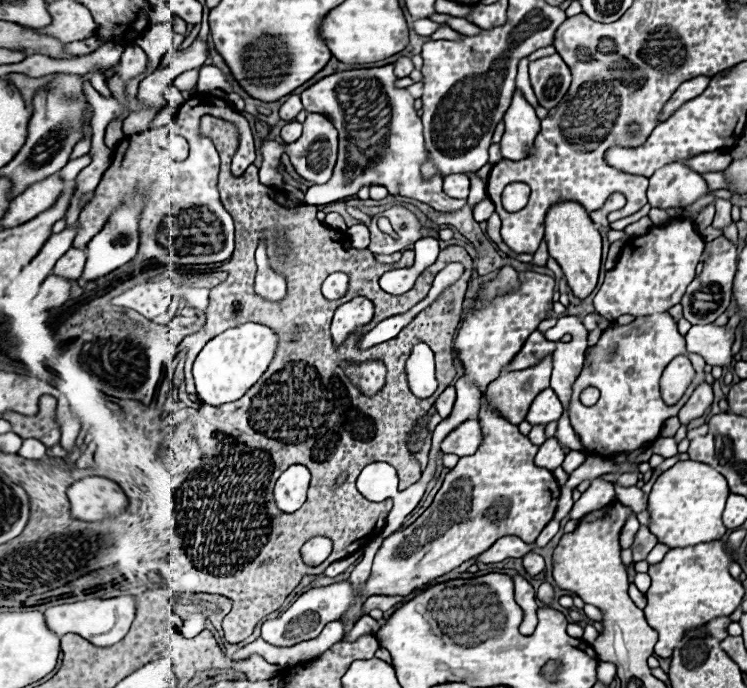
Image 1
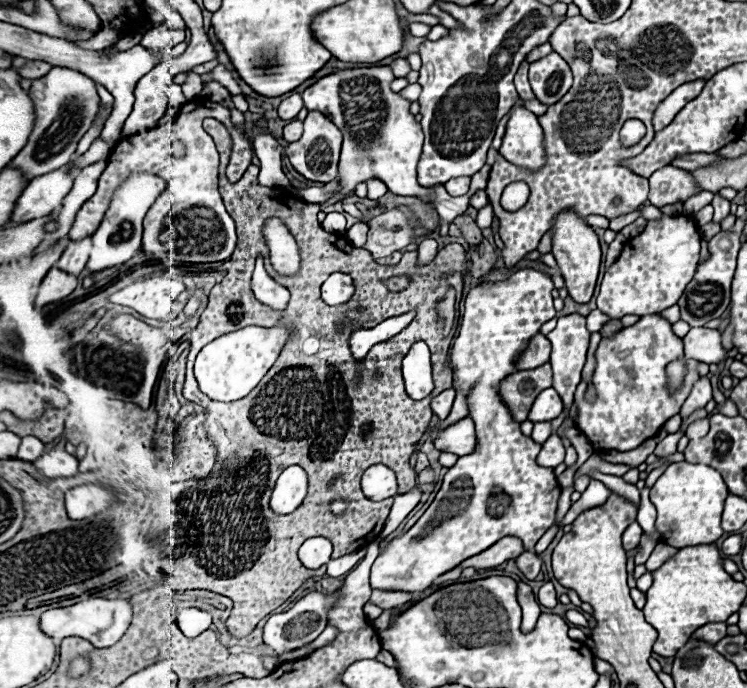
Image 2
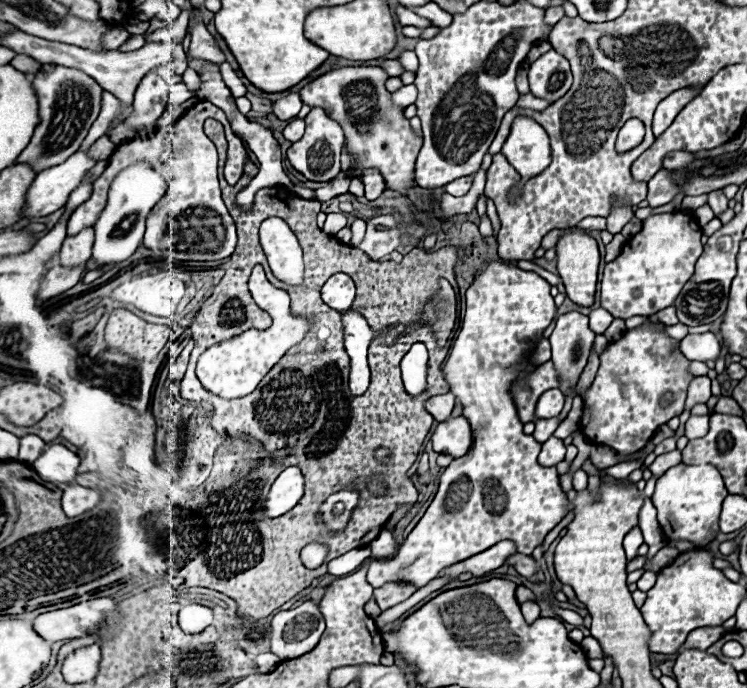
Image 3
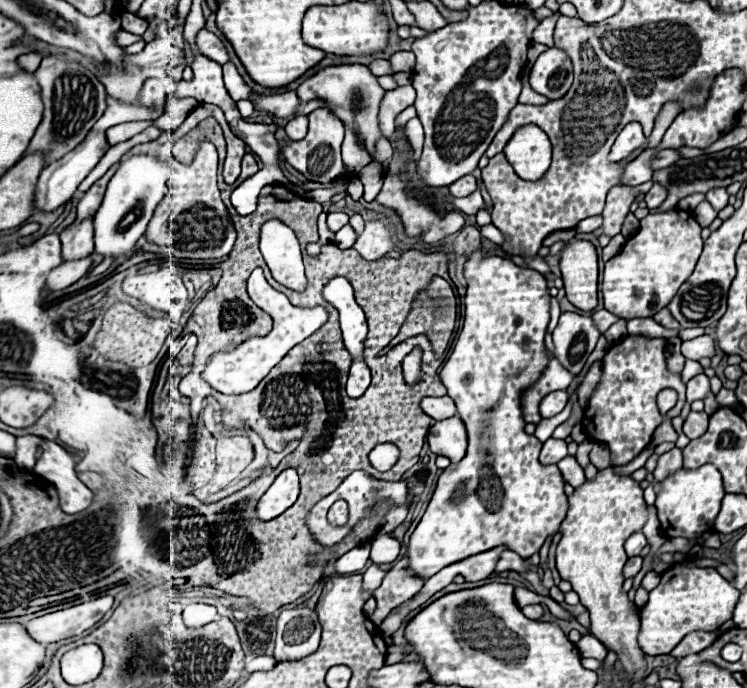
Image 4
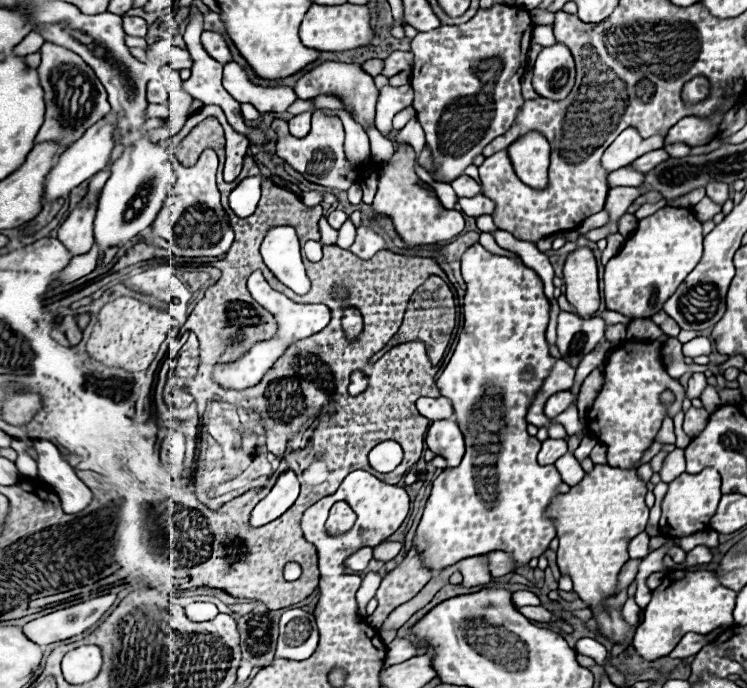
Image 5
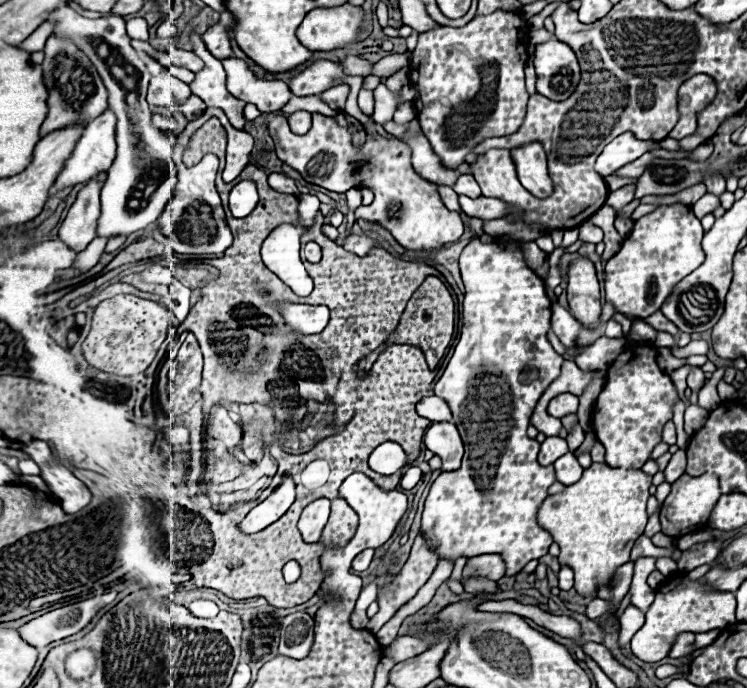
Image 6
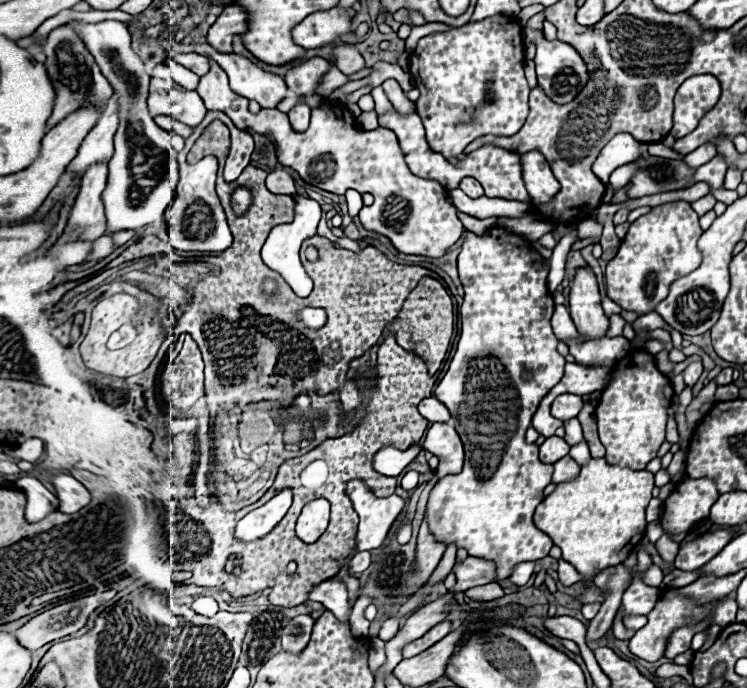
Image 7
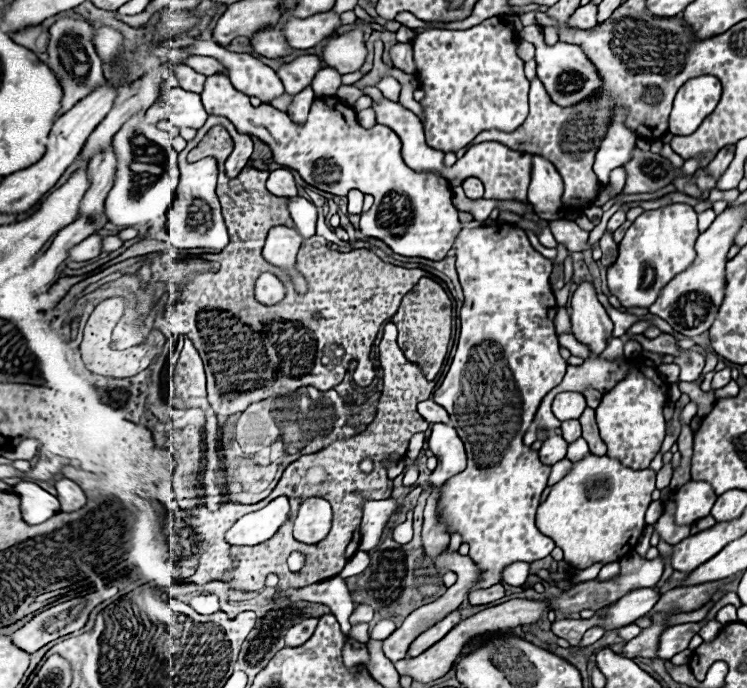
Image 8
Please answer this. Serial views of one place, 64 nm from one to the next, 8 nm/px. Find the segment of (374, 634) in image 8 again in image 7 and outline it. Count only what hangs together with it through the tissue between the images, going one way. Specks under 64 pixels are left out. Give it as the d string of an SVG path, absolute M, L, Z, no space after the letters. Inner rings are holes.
M388 618L388 620L380 626L380 630L378 630L378 638L384 640L384 642L388 642L388 640L398 632L398 628L400 628L398 618Z

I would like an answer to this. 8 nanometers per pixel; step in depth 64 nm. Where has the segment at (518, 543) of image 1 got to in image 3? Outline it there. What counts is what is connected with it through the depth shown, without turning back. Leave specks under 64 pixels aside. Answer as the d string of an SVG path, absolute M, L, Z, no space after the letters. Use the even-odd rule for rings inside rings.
M502 540L502 542L494 544L492 548L480 552L480 554L474 554L474 556L462 560L462 562L456 562L456 564L444 568L444 570L438 574L438 578L448 576L450 580L454 580L456 576L460 576L460 574L464 574L464 572L470 572L474 578L480 578L480 576L484 576L484 574L500 568L502 562L504 562L512 552L516 552L514 542Z

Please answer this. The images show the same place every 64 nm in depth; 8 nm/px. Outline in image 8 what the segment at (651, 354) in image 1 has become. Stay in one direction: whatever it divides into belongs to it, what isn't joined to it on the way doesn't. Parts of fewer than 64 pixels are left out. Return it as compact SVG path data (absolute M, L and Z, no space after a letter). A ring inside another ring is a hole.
M630 360L630 372L610 392L604 394L596 408L596 422L600 436L608 446L608 456L618 458L624 466L644 470L652 458L660 452L660 444L666 434L666 420L662 414L668 402L668 384L662 380L656 368L646 366L642 360Z

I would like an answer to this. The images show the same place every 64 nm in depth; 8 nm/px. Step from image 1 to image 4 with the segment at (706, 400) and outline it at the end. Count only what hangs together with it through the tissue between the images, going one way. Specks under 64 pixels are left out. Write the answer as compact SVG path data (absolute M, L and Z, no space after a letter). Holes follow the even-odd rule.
M698 374L688 382L688 402L704 400L708 392L710 392L710 382L708 382L708 376L704 374Z

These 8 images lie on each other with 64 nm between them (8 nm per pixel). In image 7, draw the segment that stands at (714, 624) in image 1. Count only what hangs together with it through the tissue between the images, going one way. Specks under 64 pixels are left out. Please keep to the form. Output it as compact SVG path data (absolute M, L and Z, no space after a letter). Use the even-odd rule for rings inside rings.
M702 621L698 624L692 624L692 626L682 626L682 628L676 628L670 636L668 636L668 644L666 644L666 650L664 650L664 656L666 658L674 658L682 652L686 652L690 648L690 640L696 632L704 630L708 626L707 621Z

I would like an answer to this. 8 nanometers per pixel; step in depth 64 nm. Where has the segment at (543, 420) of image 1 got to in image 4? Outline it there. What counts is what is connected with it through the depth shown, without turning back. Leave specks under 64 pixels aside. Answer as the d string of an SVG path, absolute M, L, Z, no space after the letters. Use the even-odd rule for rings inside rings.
M556 390L556 392L550 392L542 404L540 404L540 414L542 418L552 418L556 416L558 412L562 412L562 408L566 406L568 402L568 392L566 390Z

